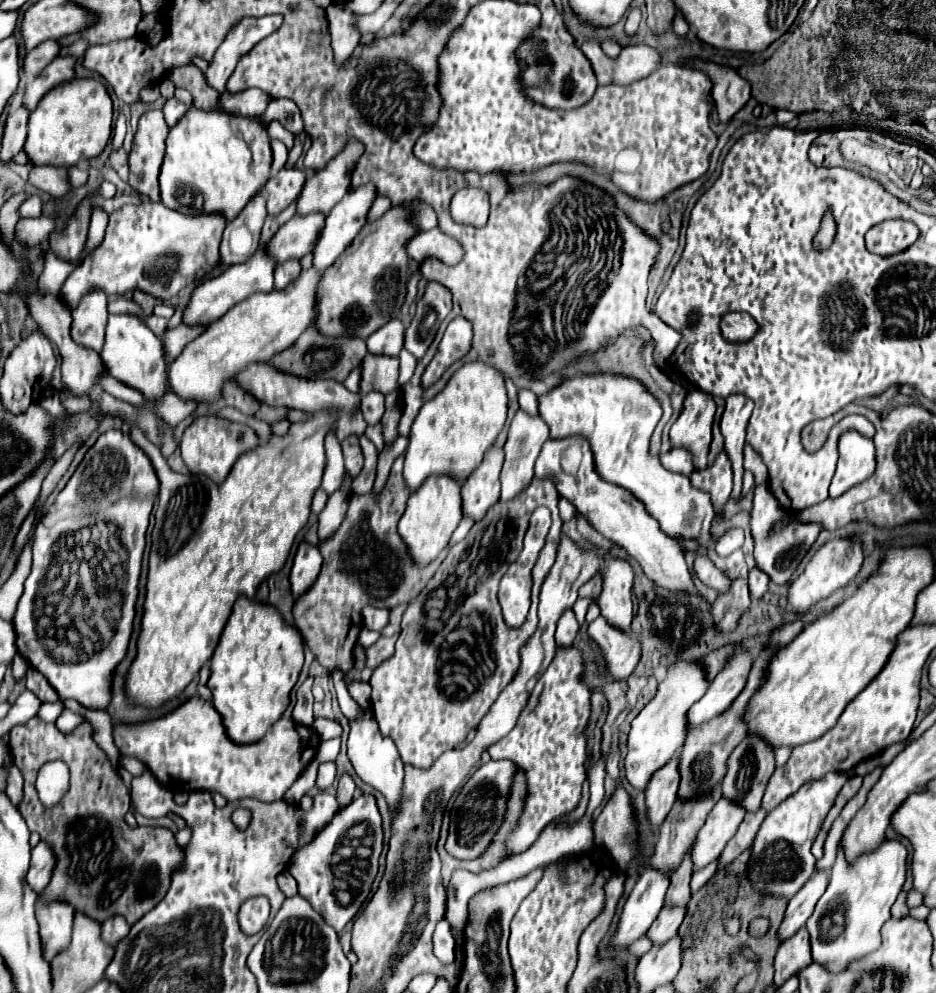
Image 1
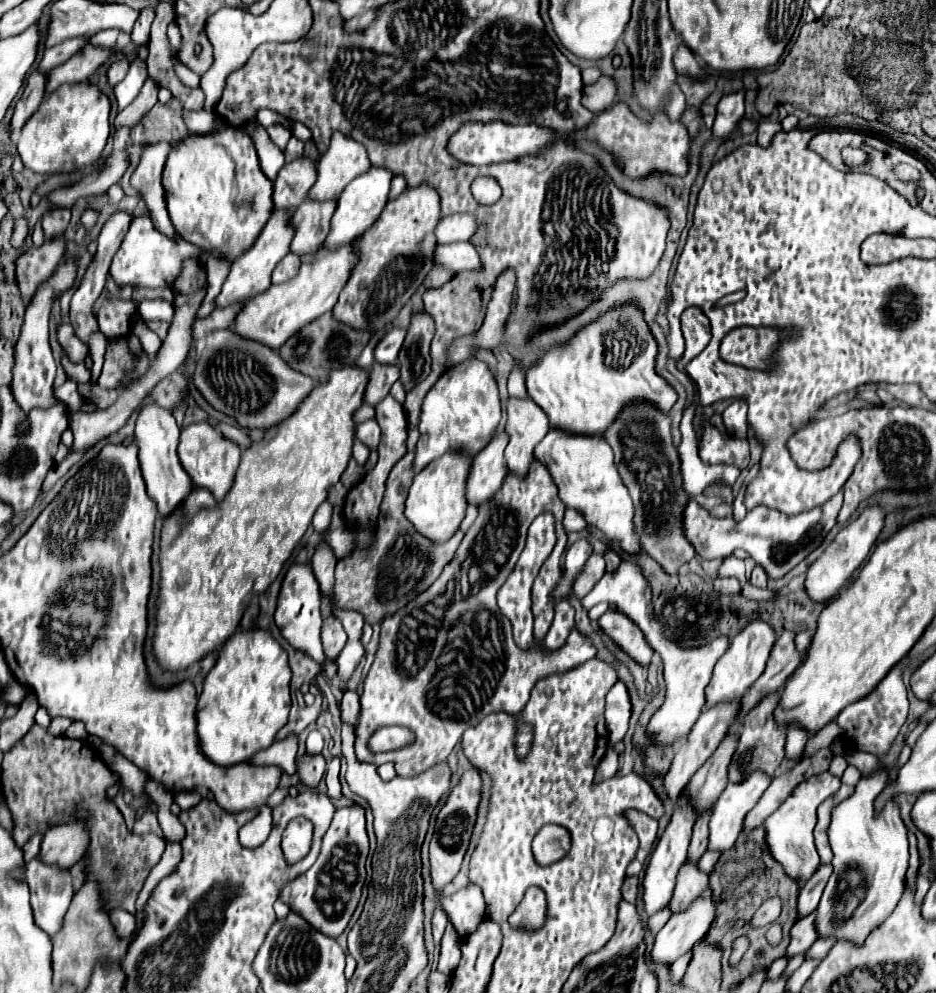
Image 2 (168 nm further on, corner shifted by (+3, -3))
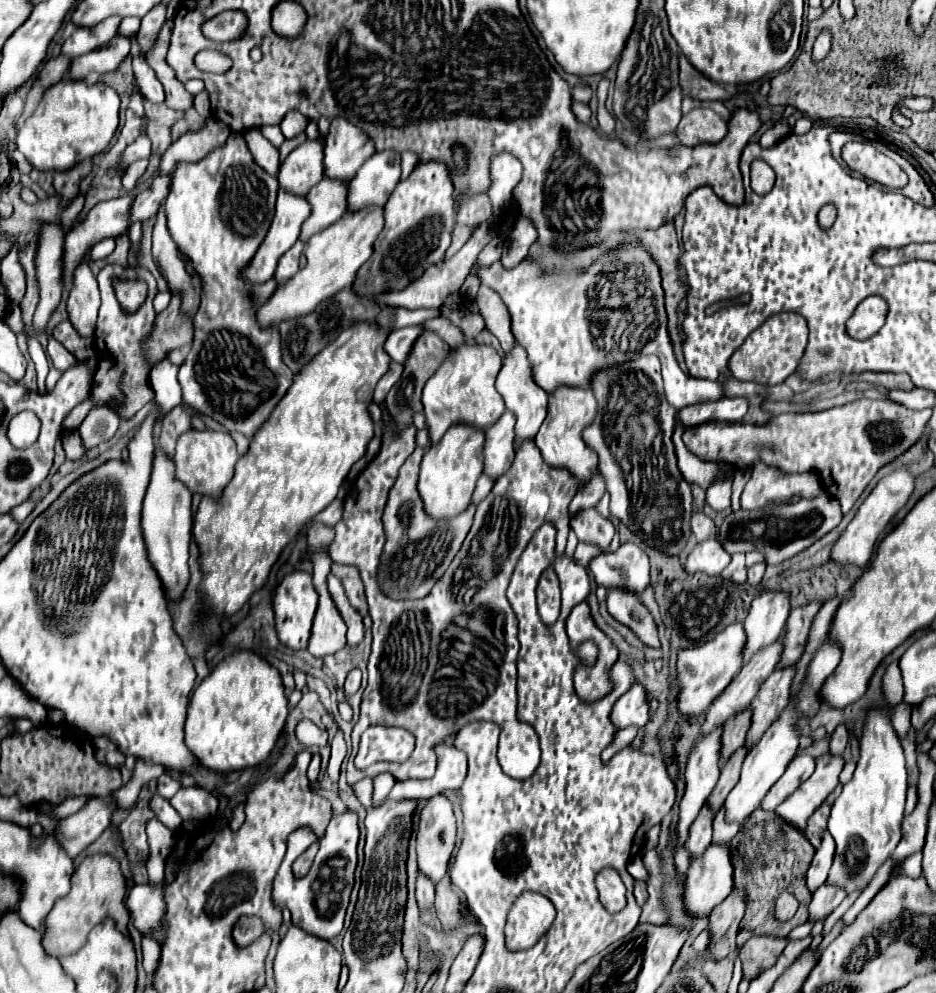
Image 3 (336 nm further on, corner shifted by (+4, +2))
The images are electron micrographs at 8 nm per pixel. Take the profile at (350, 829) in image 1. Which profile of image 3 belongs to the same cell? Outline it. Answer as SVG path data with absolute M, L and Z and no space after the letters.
M342 812L334 816L326 828L324 838L320 840L320 850L316 854L316 862L312 864L310 872L304 878L292 876L292 862L312 844L316 842L316 834L310 832L310 828L296 828L288 836L288 848L286 856L282 860L282 866L274 878L272 884L272 902L281 907L288 908L292 912L292 924L304 928L306 932L312 932L314 936L320 936L324 940L334 938L344 924L344 914L350 902L350 892L354 888L354 872L358 864L356 848L358 848L358 814L356 812Z

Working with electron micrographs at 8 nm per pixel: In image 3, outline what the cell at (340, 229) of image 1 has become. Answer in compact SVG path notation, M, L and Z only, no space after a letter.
M386 150L370 156L356 176L348 182L346 212L368 206L384 206L400 178L400 154Z

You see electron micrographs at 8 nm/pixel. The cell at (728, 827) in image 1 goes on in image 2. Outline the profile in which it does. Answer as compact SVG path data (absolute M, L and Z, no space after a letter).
M749 773L741 783L729 783L719 795L713 817L709 823L709 849L725 851L731 849L737 841L745 815L757 805L765 789L769 787L771 777L767 773Z

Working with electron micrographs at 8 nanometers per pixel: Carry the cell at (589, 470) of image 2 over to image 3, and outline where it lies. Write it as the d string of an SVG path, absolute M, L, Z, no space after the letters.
M558 388L550 396L548 416L534 438L536 446L542 452L544 462L554 468L568 470L578 480L580 490L598 474L598 454L582 438L584 428L588 428L594 422L596 414L598 414L598 402L592 390L588 392L582 388Z

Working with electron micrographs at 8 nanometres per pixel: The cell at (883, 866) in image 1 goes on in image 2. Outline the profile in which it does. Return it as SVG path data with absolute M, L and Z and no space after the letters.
M879 769L861 775L853 795L839 803L831 813L827 833L833 849L833 875L817 907L819 935L835 935L837 939L849 939L855 945L861 945L895 909L903 893L909 867L907 827L903 825L899 803L895 799L889 799L881 811L875 809L875 799L887 783L889 775Z

